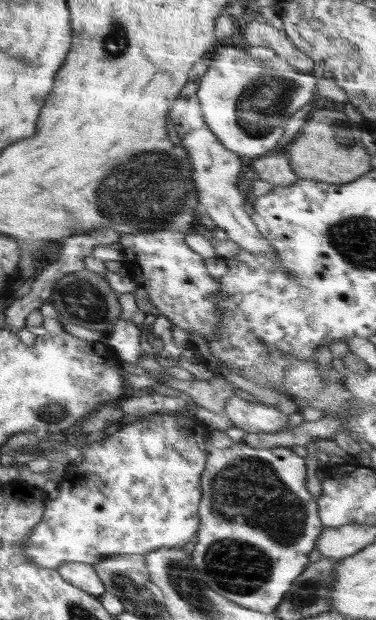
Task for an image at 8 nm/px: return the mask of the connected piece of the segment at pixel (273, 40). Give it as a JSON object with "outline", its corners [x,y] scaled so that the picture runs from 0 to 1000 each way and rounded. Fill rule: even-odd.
{"outline":[[[641,35],[638,39],[638,56],[665,74],[713,74],[731,82],[731,89],[761,95],[763,100],[774,100],[777,108],[785,108],[787,113],[827,116],[835,98],[824,95],[811,85],[803,85],[766,61],[753,48],[729,47],[721,40],[713,40],[707,35]]]}

